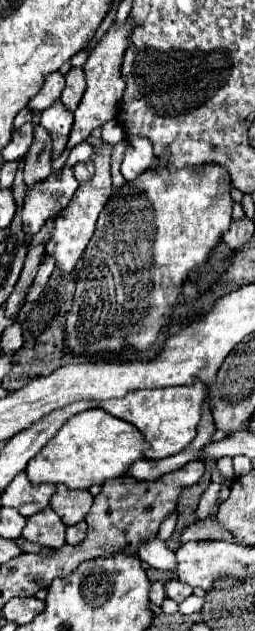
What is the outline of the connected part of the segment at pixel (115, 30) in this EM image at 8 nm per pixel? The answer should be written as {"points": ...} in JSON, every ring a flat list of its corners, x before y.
{"points":[[127,17,123,23,113,23,109,27,109,31,103,35,103,39,89,51,87,61,83,65,87,87,85,87,83,99,75,111,75,123,73,123,69,143,67,143,69,149,73,145,85,141,95,127,103,125,105,121,109,121,117,113,117,105,119,105,123,89,125,89,123,77,121,77,121,63,123,63,123,53,131,41,131,29,133,29,131,17]]}

